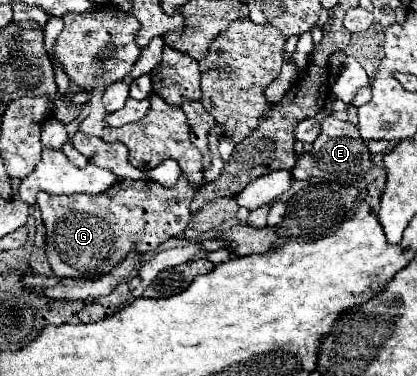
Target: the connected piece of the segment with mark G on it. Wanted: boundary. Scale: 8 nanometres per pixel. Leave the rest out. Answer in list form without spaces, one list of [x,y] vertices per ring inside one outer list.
[[[181,175],[173,187],[161,187],[155,181],[121,179],[99,195],[51,195],[41,191],[37,205],[45,225],[45,253],[55,275],[59,277],[99,277],[119,265],[131,249],[141,253],[183,233],[191,221],[189,203],[195,187]]]

